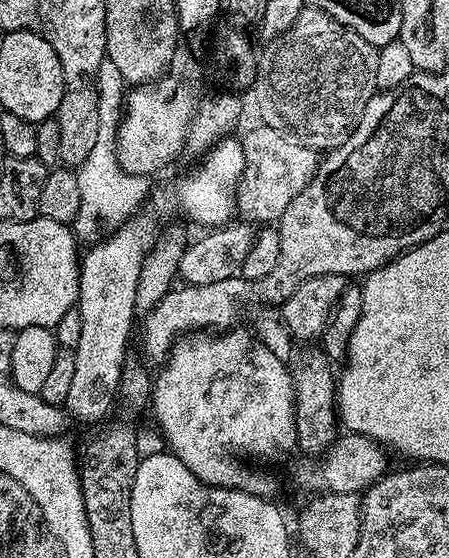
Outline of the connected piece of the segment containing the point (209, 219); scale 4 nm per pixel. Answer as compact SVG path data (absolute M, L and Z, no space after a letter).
M224 139L195 166L194 170L174 181L170 186L153 193L155 208L166 214L174 213L202 224L204 228L223 227L229 223L236 212L236 186L245 168L245 152L240 140Z

